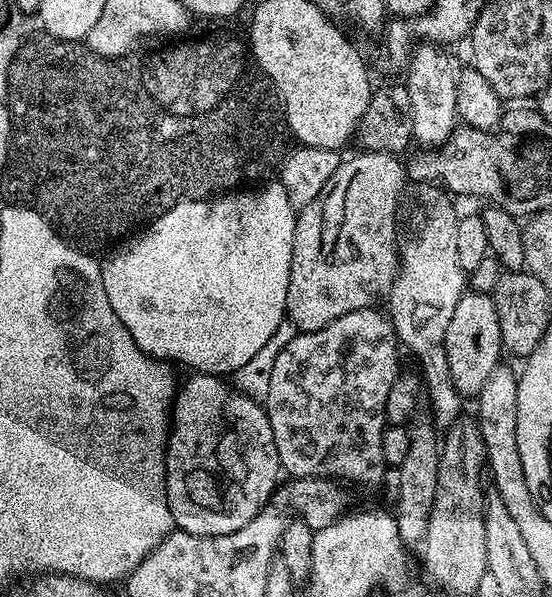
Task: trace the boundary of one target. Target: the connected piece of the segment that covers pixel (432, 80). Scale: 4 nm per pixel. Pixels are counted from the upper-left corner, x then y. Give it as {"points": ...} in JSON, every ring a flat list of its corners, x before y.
{"points":[[419,42,408,56,410,76,404,79,408,97,412,105,412,129,414,139,422,142,426,149,438,149,447,143,459,122,456,109,456,85,458,76,456,66,450,60,449,50,439,44]]}

